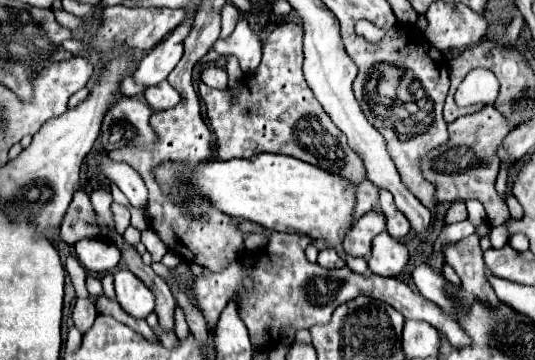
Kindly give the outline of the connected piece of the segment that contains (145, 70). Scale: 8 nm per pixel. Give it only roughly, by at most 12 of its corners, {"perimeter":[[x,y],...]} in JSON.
{"perimeter":[[193,20],[179,24],[137,66],[145,86],[163,82],[183,56]]}

